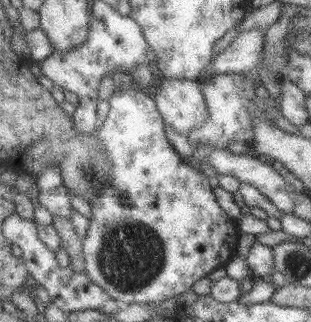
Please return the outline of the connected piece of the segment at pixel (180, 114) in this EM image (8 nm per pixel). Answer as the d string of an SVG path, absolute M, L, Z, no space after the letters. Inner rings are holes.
M161 76L156 82L157 92L153 95L157 102L157 109L163 116L164 122L176 132L186 135L191 128L201 125L208 118L207 106L201 91L201 80L188 80Z

